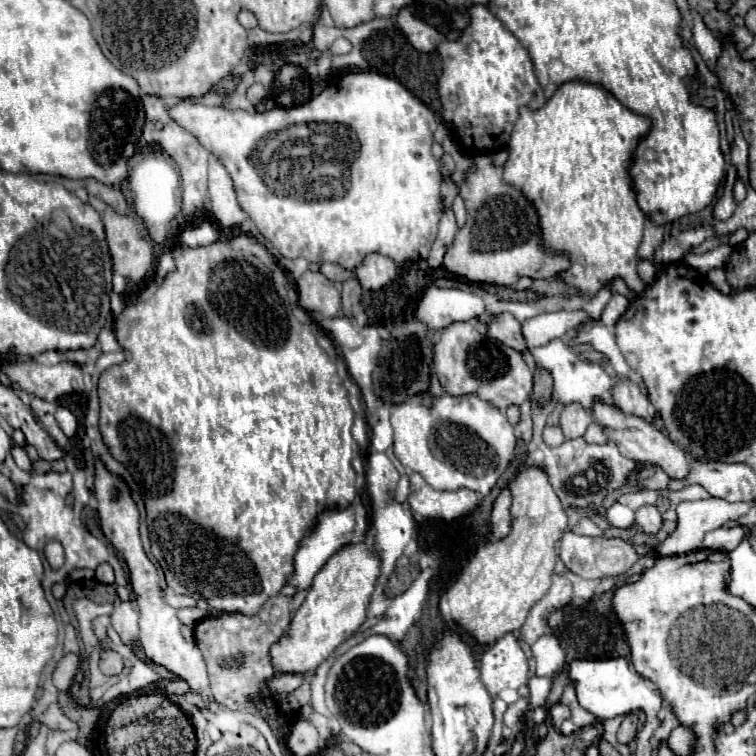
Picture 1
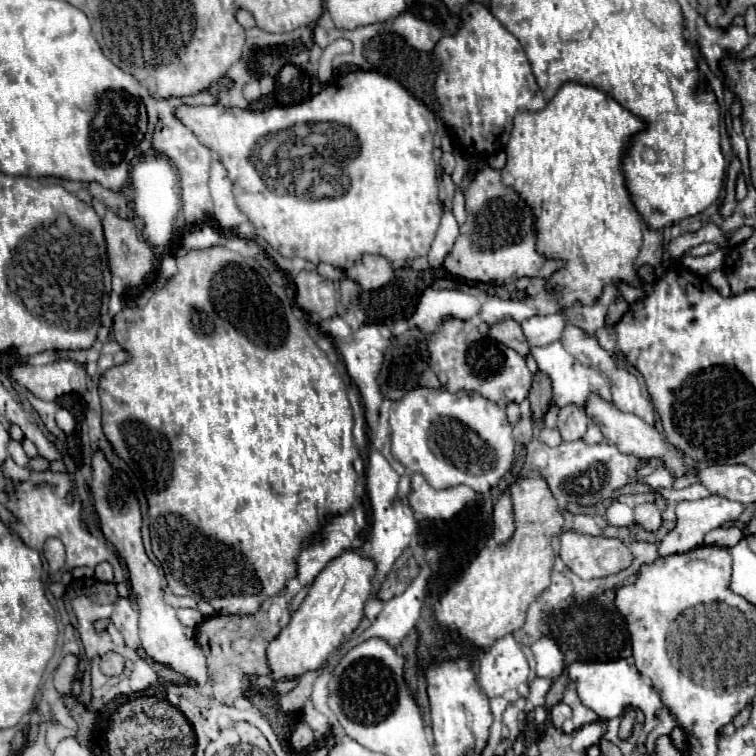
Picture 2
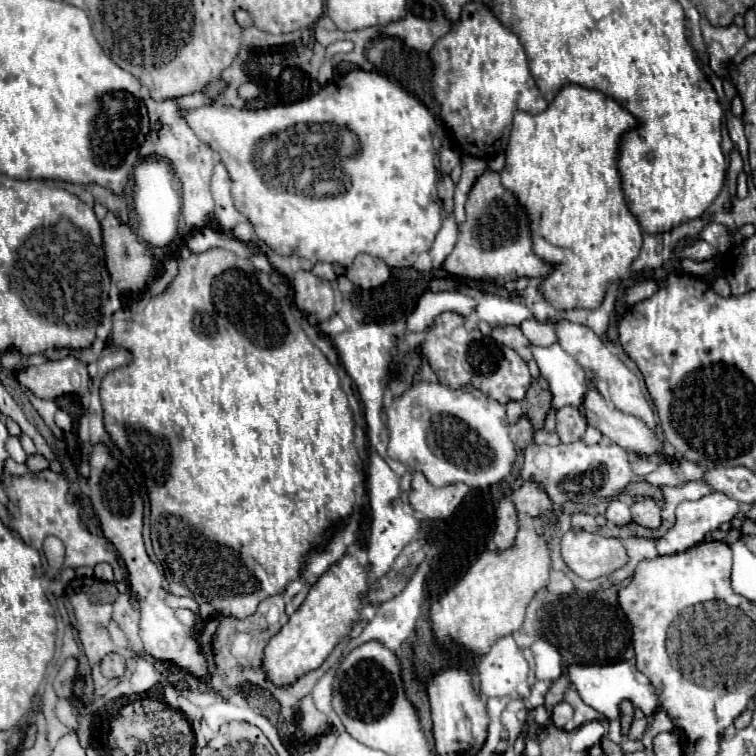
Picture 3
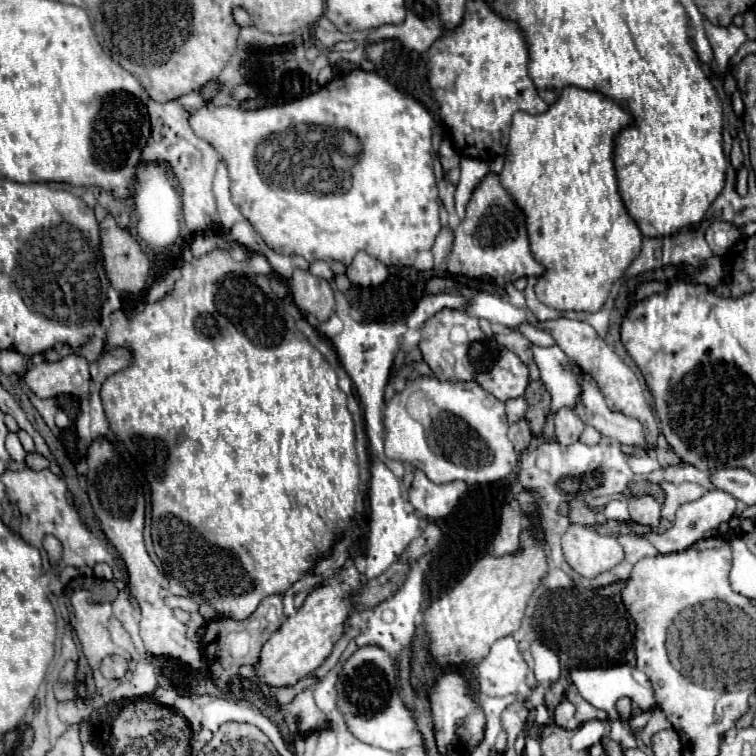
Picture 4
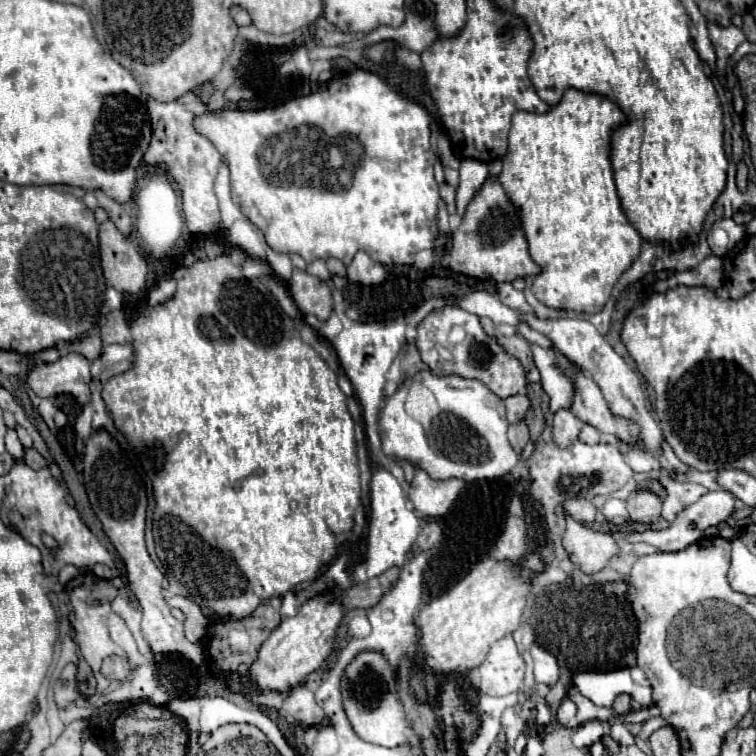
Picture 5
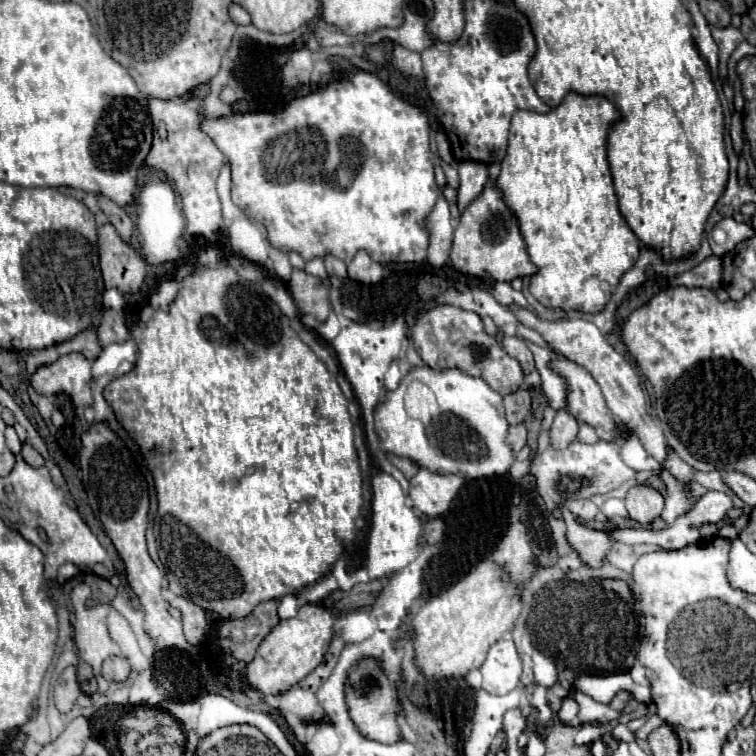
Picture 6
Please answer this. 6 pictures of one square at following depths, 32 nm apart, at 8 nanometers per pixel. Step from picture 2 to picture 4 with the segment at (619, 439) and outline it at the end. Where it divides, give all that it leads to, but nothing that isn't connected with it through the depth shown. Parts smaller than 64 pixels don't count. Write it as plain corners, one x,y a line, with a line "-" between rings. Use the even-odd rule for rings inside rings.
582,378
582,392
574,406
574,412
590,426
594,426
600,434
612,436
626,448
642,448
648,450
648,442
644,436
644,428
638,420
628,418
620,412
614,412
610,404
604,400
600,388
594,380

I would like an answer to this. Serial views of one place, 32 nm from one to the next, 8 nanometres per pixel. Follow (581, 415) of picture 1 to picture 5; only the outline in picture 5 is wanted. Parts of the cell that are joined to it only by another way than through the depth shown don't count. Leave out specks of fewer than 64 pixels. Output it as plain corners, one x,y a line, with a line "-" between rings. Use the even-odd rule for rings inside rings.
562,408
554,414
554,424
552,424
552,440
558,448
566,448
572,442
578,440
580,428
582,428
582,420
576,420
576,416
572,416
572,412
568,408

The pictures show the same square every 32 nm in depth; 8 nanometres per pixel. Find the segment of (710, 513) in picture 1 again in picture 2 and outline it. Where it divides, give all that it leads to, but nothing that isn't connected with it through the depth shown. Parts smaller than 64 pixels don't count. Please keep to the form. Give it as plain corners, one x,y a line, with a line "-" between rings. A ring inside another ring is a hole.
708,496
702,500
694,500
694,502
680,502
676,506
676,526
674,530
670,530
662,542
658,542
658,554
660,556
670,556
670,554
682,554
688,552
692,548
698,548
704,544
704,536
714,530
720,528
724,522
732,522
738,520
738,516
744,512
744,506
740,502
728,500
724,496

